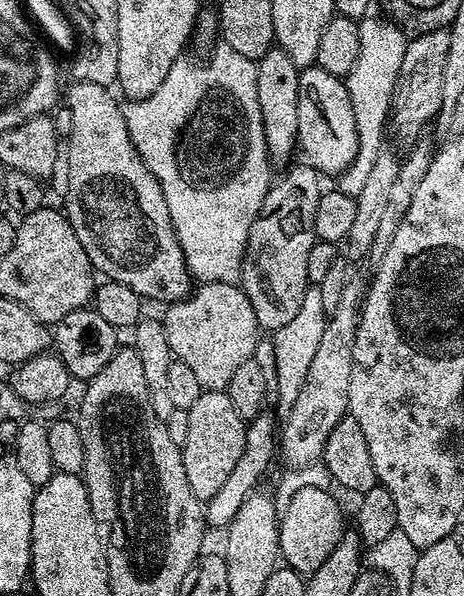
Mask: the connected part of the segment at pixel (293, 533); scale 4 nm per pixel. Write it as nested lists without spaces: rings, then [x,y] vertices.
[[[313,487],[300,489],[291,498],[291,505],[287,508],[286,516],[280,519],[279,545],[280,558],[284,566],[297,571],[302,577],[308,577],[331,557],[331,549],[339,545],[341,536],[347,530],[345,519],[341,516],[341,507],[337,504],[334,492],[315,489]]]

